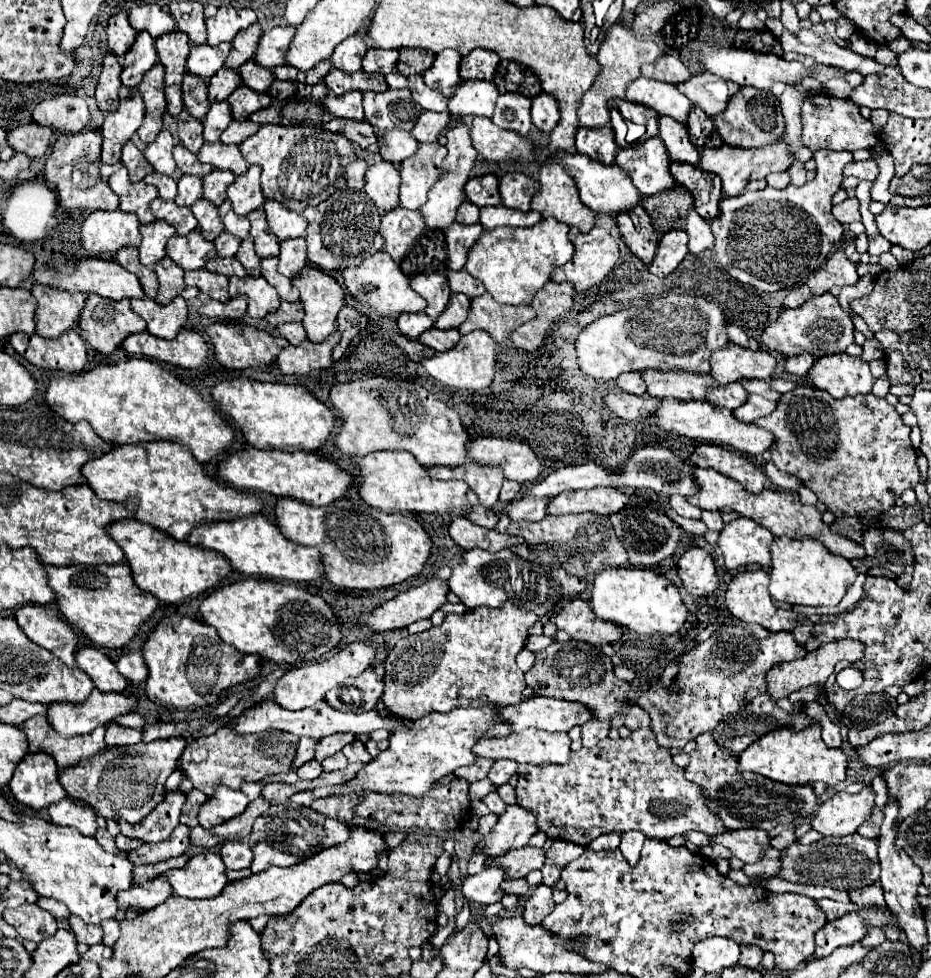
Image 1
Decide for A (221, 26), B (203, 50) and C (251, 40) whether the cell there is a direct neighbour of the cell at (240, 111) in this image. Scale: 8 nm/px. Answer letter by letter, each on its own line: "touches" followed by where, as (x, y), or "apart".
A: apart
B: apart
C: apart

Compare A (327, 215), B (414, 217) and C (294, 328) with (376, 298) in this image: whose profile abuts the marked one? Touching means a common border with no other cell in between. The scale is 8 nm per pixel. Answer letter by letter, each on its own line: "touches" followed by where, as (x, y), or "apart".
A: touches (362, 261)
B: touches (390, 256)
C: apart

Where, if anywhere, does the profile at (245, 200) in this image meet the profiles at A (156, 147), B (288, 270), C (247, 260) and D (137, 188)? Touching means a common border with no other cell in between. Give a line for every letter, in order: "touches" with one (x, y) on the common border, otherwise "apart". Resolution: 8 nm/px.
A: apart
B: apart
C: apart
D: apart

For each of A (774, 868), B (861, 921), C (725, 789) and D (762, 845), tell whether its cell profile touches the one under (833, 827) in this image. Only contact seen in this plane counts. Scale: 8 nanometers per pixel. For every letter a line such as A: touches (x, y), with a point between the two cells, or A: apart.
A: apart
B: apart
C: touches (814, 814)
D: apart

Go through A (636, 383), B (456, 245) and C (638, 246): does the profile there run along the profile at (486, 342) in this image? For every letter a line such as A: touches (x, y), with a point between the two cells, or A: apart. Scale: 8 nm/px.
A: apart
B: apart
C: apart

